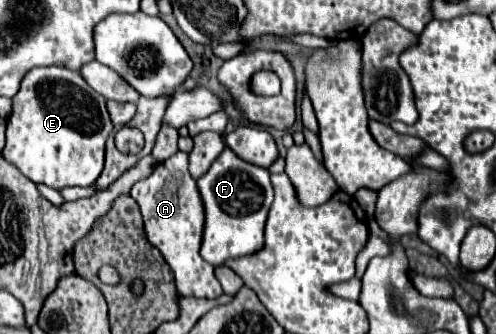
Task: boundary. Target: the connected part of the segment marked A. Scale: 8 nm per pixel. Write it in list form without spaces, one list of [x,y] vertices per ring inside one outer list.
[[[178,151],[170,159],[158,163],[152,175],[140,179],[130,195],[138,203],[144,217],[144,231],[148,243],[156,247],[164,261],[170,265],[176,281],[176,289],[182,297],[216,299],[222,295],[222,287],[214,275],[214,267],[200,257],[202,229],[204,229],[204,207],[196,181],[188,173],[188,153]]]

